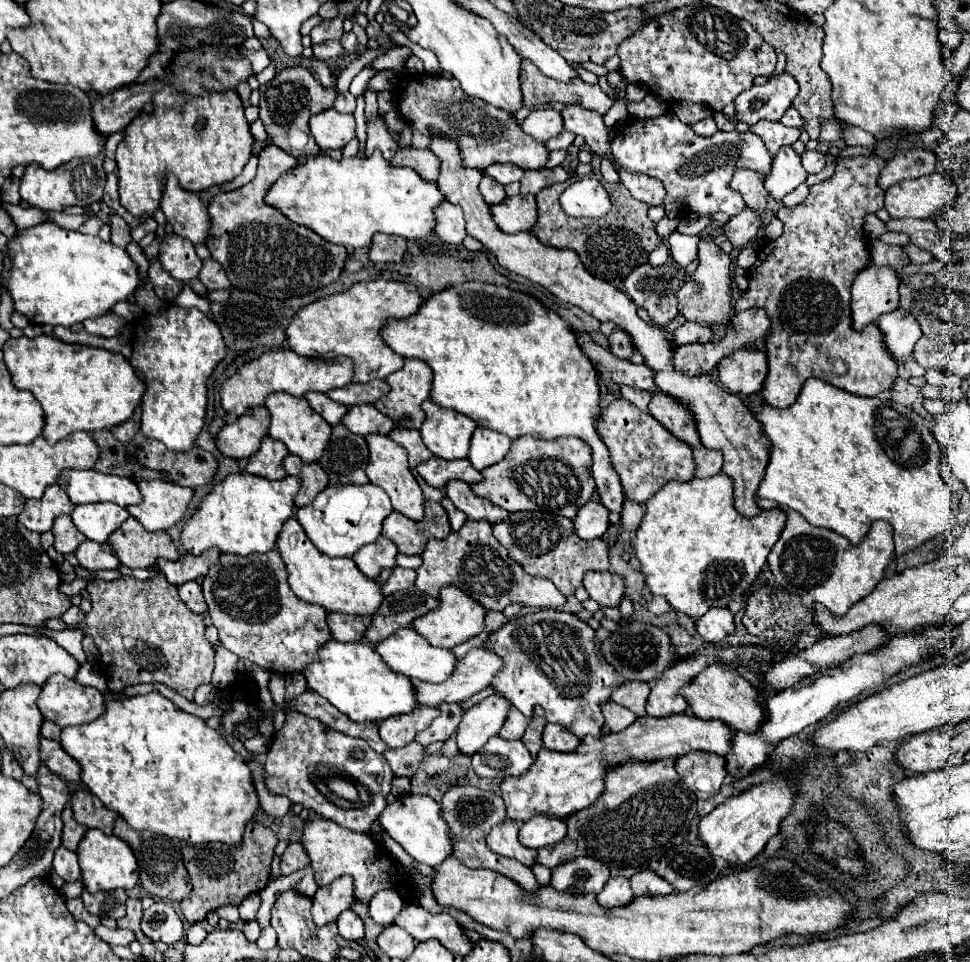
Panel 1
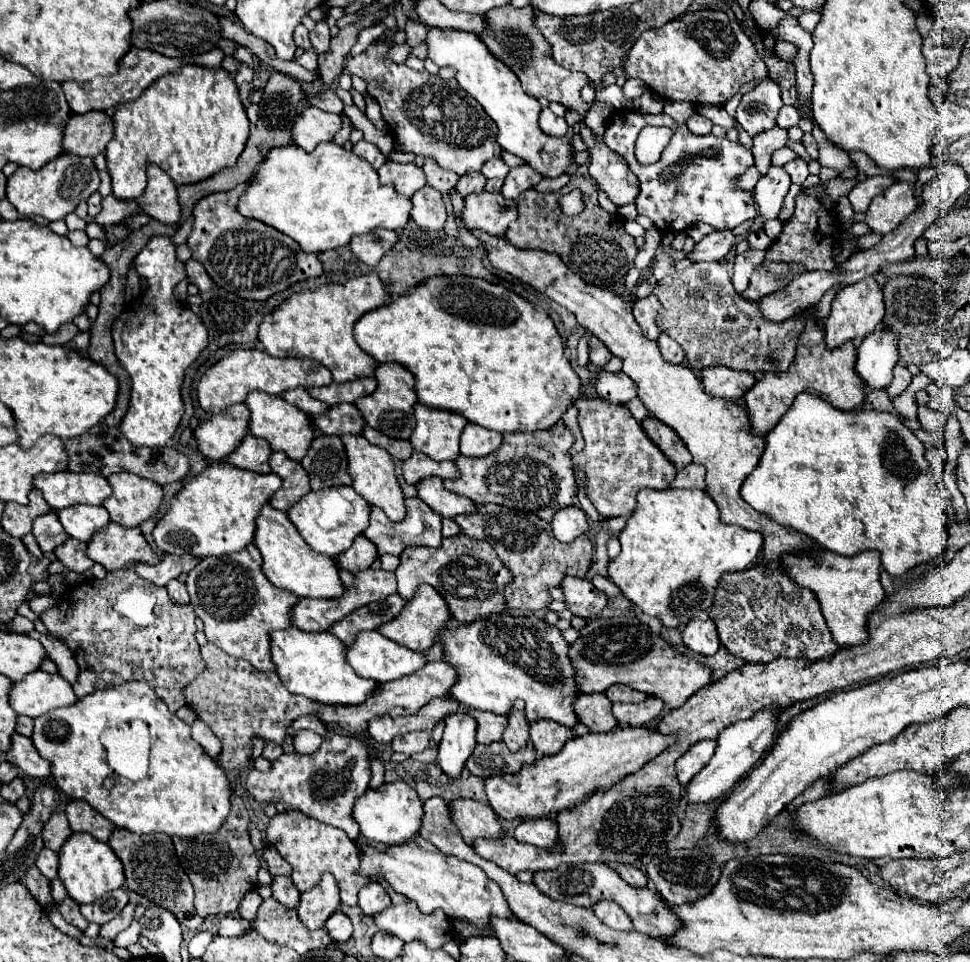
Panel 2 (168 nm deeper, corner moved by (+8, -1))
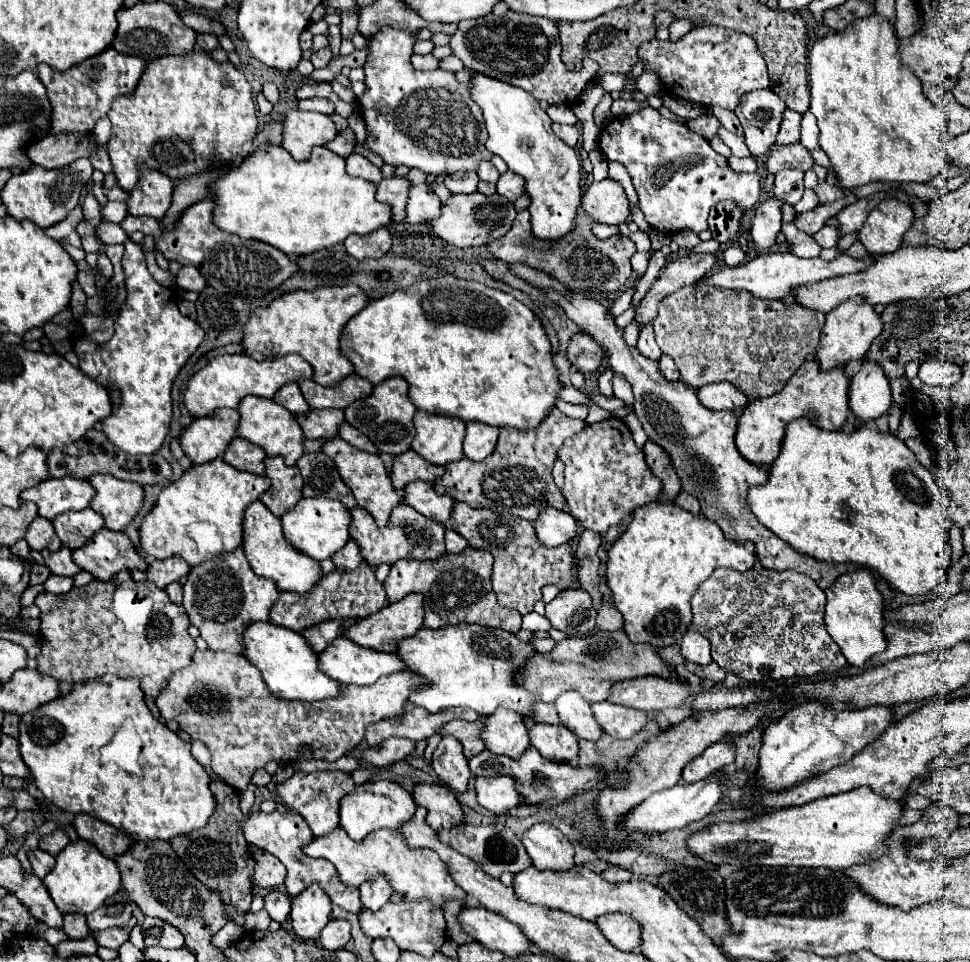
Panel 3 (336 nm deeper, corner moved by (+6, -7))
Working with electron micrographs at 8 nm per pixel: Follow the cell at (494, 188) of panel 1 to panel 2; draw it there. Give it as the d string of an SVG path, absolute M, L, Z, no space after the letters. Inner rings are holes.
M474 171L474 173L464 173L454 189L462 197L466 197L466 193L480 193L480 191L484 191L484 183L486 183L486 179L482 177L482 173Z

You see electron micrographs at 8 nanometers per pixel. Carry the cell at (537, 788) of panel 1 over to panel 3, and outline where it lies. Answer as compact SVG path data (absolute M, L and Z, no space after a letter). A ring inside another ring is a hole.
M500 775L500 777L476 777L476 795L478 803L486 807L488 811L502 815L514 807L526 805L522 795L514 787L516 779L510 775Z

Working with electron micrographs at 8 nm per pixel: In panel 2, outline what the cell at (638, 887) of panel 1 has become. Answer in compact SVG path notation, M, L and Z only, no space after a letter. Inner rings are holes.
M618 865L616 871L628 885L646 885L646 875L634 865Z

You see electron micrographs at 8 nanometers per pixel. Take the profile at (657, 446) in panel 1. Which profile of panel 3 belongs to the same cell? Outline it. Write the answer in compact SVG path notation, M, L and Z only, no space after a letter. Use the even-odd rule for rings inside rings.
M616 417L586 425L564 443L558 459L566 465L562 495L566 497L570 513L582 527L598 531L600 535L612 525L620 525L636 507L656 501L662 493L662 481L648 469L644 453L636 447L626 423Z

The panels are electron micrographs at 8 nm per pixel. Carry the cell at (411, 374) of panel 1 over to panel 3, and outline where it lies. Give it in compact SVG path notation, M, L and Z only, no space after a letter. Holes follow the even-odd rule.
M388 377L386 381L374 385L374 391L368 399L364 399L364 405L348 405L344 409L346 413L346 421L364 431L364 435L368 435L372 439L372 443L376 443L380 447L382 453L390 453L390 455L400 455L404 451L410 449L410 443L414 441L414 423L412 417L416 413L414 403L408 397L408 381L404 381L402 377Z

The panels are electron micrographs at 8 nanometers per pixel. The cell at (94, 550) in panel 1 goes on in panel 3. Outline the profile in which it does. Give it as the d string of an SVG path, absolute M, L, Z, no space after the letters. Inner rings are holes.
M62 545L60 551L42 551L42 557L46 559L46 565L54 575L64 575L64 577L76 577L82 569L74 563L72 559L72 549Z

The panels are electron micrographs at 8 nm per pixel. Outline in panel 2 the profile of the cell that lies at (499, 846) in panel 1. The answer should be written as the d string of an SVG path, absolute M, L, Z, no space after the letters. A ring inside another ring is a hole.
M454 799L450 801L450 807L452 807L452 821L468 845L476 837L506 835L490 805L478 803L474 799Z

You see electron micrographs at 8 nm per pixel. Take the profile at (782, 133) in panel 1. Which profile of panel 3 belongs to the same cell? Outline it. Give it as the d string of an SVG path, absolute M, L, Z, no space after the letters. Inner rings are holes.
M792 143L792 145L772 145L768 155L766 155L766 169L770 173L778 173L780 169L786 167L796 167L802 171L812 169L816 163L810 155L810 151L802 143Z

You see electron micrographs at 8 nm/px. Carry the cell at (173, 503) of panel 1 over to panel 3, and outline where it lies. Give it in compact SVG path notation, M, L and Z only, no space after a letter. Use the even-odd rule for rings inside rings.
M94 475L90 483L96 489L90 507L104 517L108 529L124 531L144 505L144 489L112 475Z

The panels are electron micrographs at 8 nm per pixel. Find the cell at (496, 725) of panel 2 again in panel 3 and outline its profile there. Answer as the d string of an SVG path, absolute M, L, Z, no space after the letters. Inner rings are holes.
M484 719L478 721L452 721L448 723L448 727L444 727L444 731L440 731L440 735L456 735L462 745L464 745L464 755L470 759L476 753L482 753L486 749L484 741L482 741L482 733L486 729Z

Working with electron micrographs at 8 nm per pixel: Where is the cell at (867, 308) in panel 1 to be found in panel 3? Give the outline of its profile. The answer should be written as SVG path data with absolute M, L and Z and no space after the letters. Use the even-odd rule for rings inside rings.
M848 299L840 303L826 315L820 347L816 351L816 359L820 361L820 367L824 367L826 371L836 365L844 365L850 359L862 359L868 347L872 345L872 339L876 339L880 331L882 331L882 317L874 311L874 307L866 299Z

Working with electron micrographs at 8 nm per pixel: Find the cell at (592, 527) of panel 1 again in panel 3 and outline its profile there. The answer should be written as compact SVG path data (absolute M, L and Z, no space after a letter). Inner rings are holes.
M550 507L540 513L540 519L534 523L534 527L540 543L546 547L558 547L570 543L576 537L578 521L570 513Z

